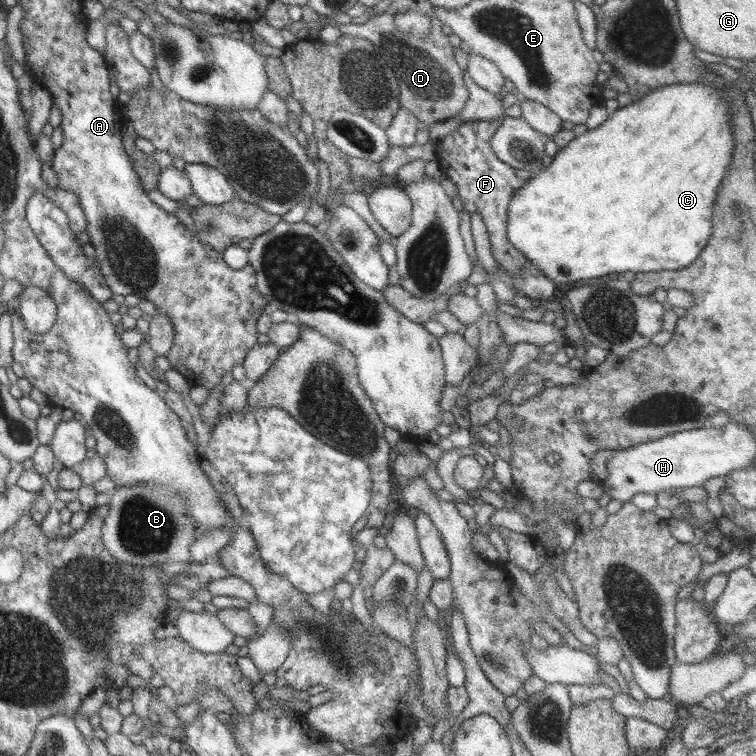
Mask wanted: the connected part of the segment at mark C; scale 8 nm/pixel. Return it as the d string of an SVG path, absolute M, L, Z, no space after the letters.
M703 83L661 86L646 96L633 100L628 106L619 107L599 126L586 130L583 134L573 137L566 146L558 148L549 166L539 171L535 177L530 177L523 182L519 190L515 190L506 208L506 240L523 254L533 267L537 267L537 271L541 271L545 278L555 284L569 284L569 282L591 280L605 275L621 276L624 272L658 273L689 266L709 238L711 222L707 220L711 220L717 186L723 174L727 172L727 164L731 158L733 137L731 137L729 108L728 92L716 90Z

